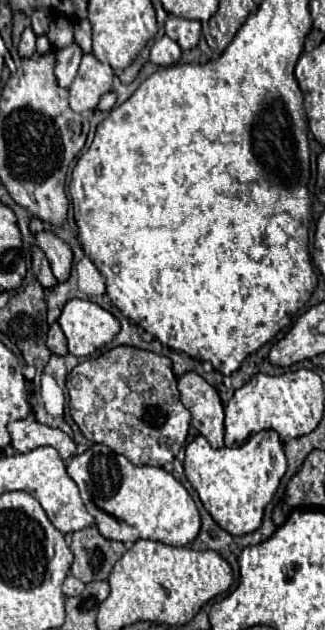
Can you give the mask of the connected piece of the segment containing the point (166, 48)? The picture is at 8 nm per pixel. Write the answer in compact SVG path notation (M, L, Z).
M163 36L161 40L157 40L151 48L151 62L153 64L171 66L171 64L179 62L179 58L181 58L181 48L169 36Z

